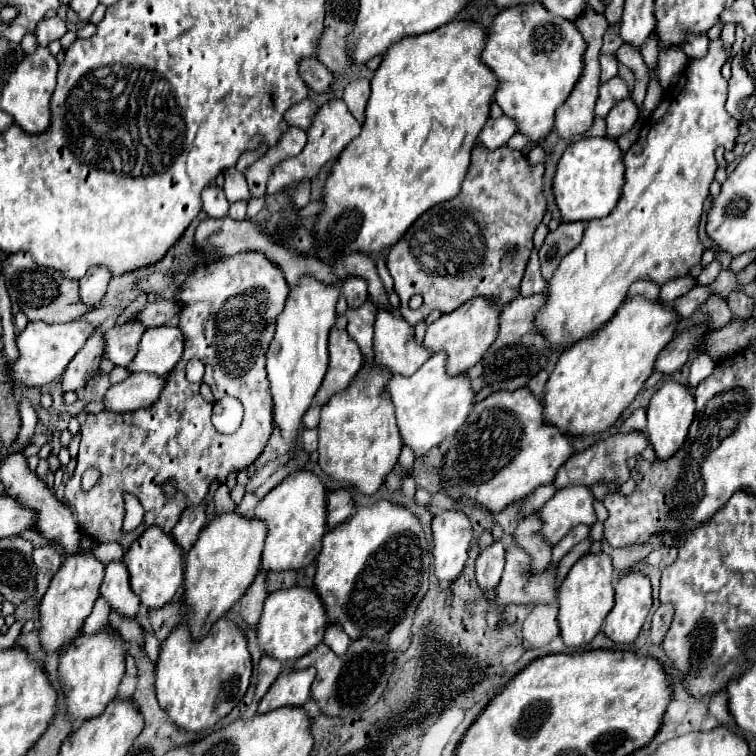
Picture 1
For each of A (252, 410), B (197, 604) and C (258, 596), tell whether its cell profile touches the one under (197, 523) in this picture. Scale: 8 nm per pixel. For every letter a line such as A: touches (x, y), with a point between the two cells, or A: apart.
A: touches (182, 513)
B: touches (197, 536)
C: apart

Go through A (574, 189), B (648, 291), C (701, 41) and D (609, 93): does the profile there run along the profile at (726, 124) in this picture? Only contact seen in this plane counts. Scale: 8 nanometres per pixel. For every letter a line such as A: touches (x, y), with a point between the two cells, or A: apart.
A: touches (619, 196)
B: touches (643, 279)
C: touches (704, 55)
D: apart

